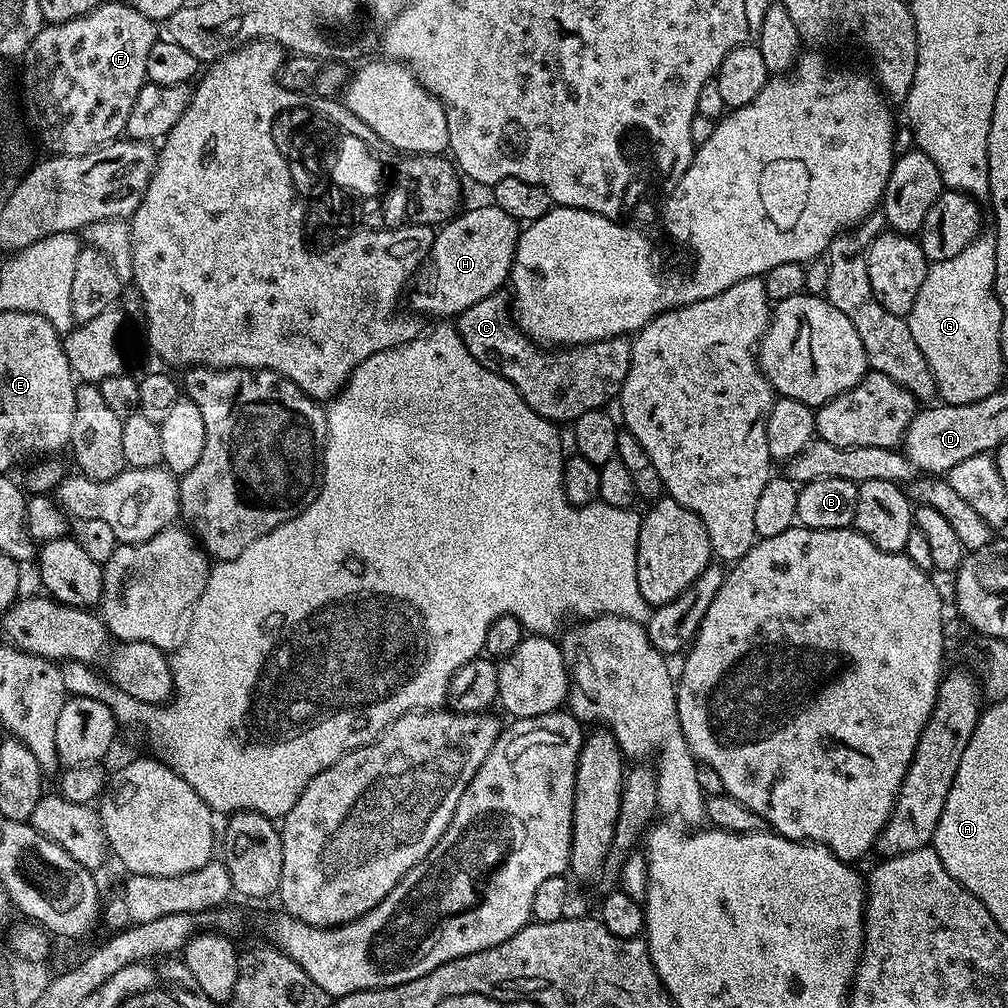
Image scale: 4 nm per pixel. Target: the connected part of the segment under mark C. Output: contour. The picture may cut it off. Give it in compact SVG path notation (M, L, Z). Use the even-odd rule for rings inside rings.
M504 294L474 302L474 306L455 317L454 323L466 350L470 350L470 354L474 354L486 370L499 372L507 378L514 390L522 394L530 410L553 422L574 422L590 410L604 408L611 400L613 403L619 397L620 385L630 370L632 346L623 336L572 346L564 351L545 350L517 328L510 311L509 297ZM564 368L570 375L576 376L577 384L564 384ZM591 380L600 384L588 384ZM607 380L608 384L604 384Z

